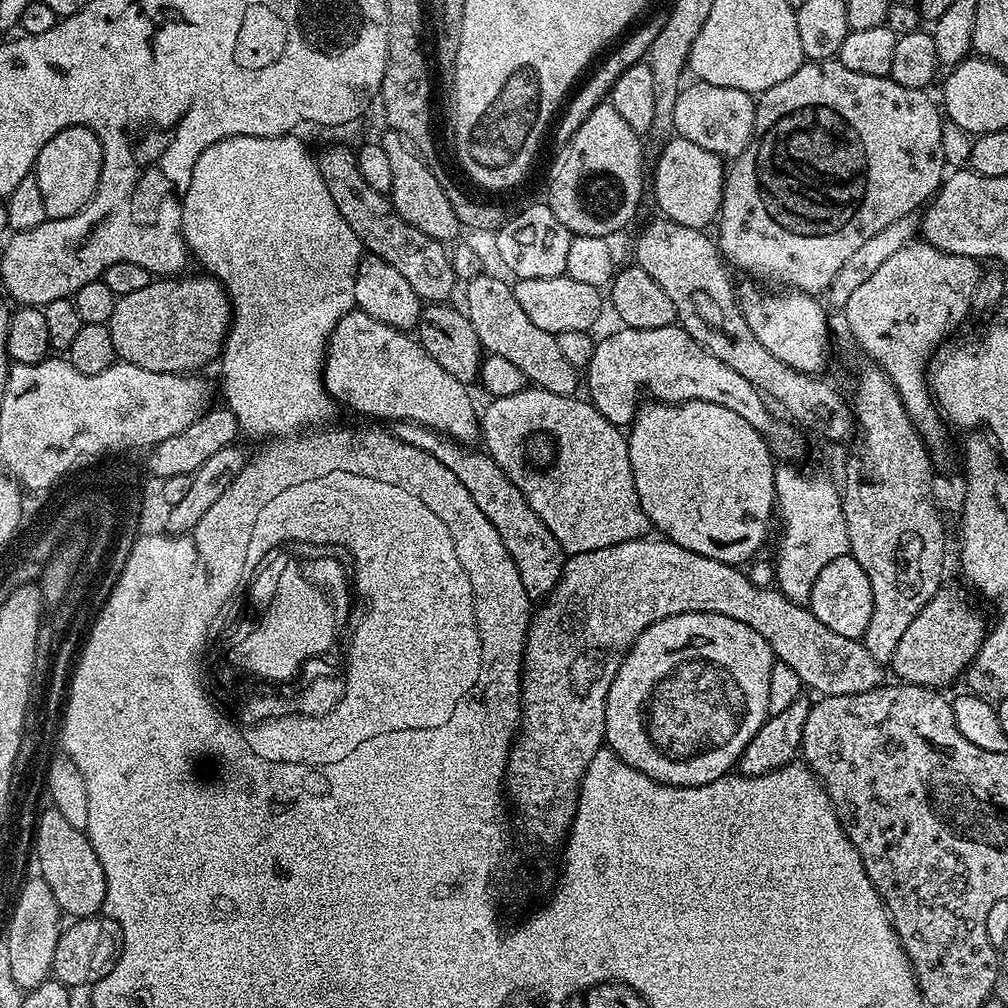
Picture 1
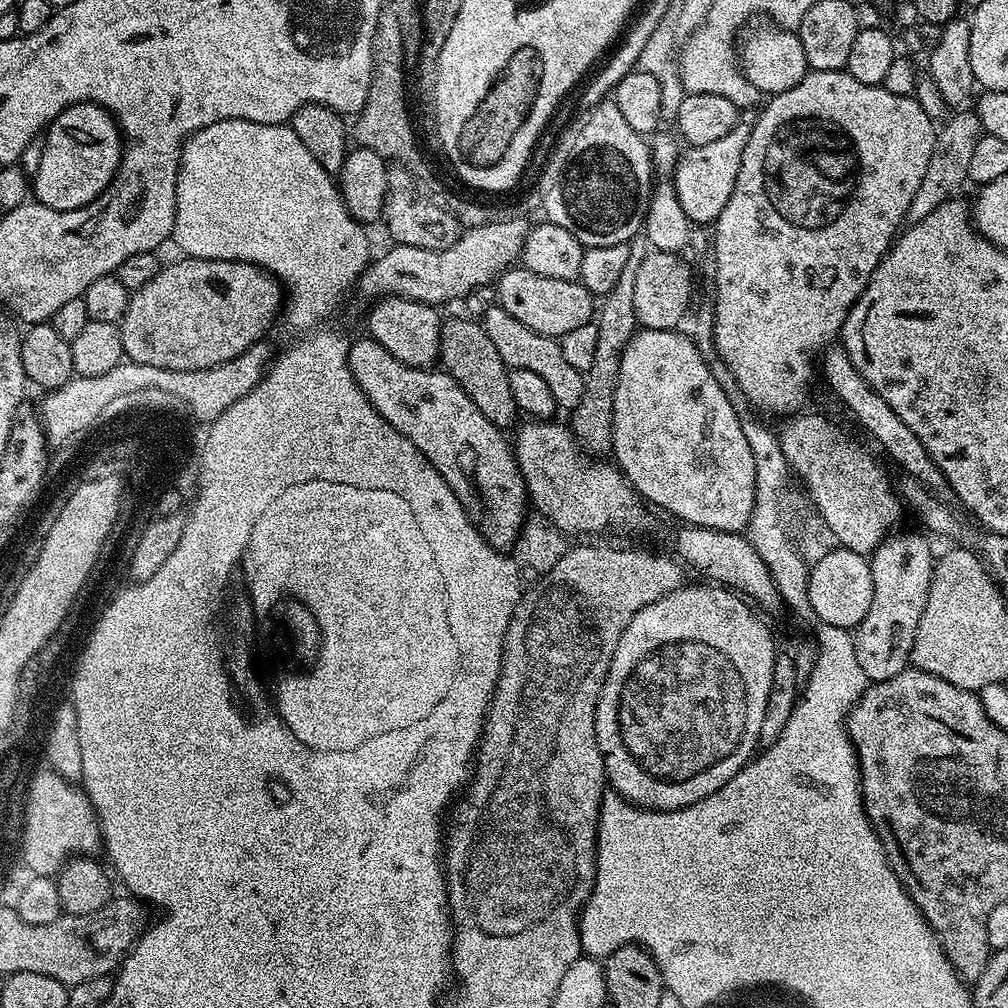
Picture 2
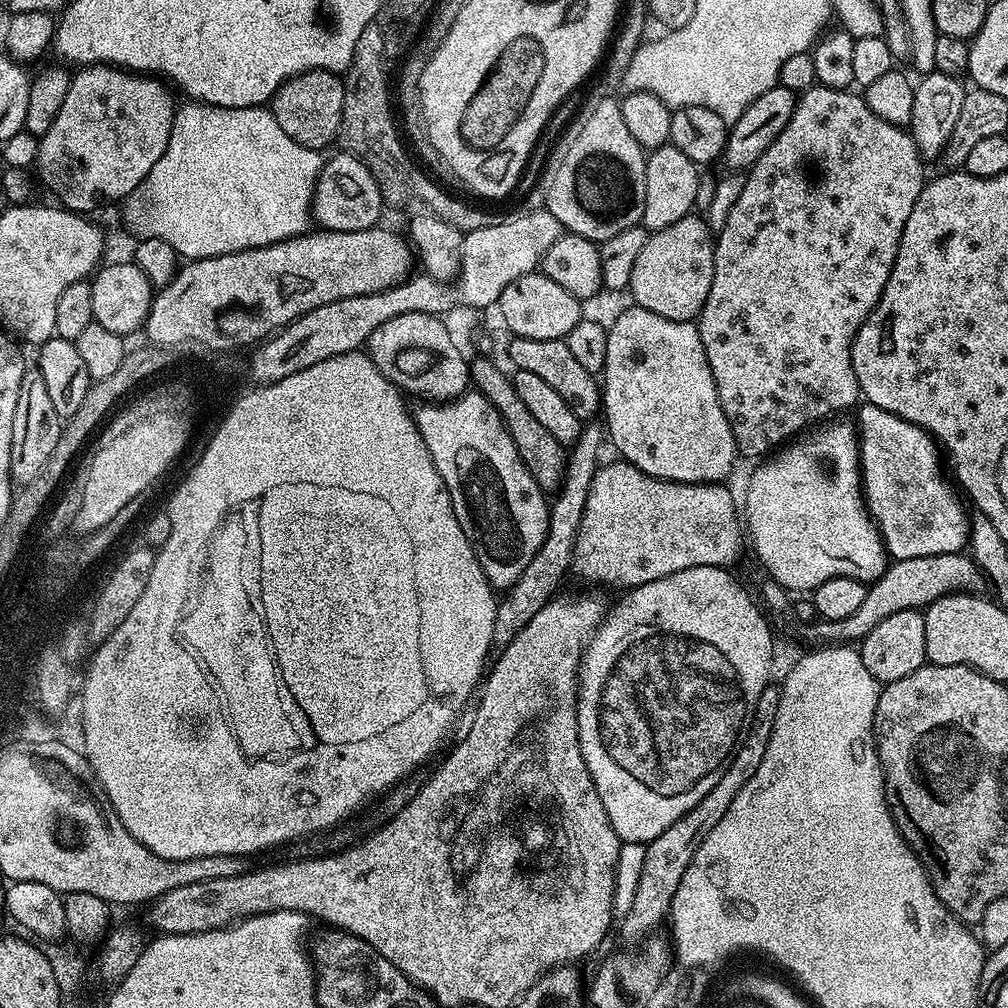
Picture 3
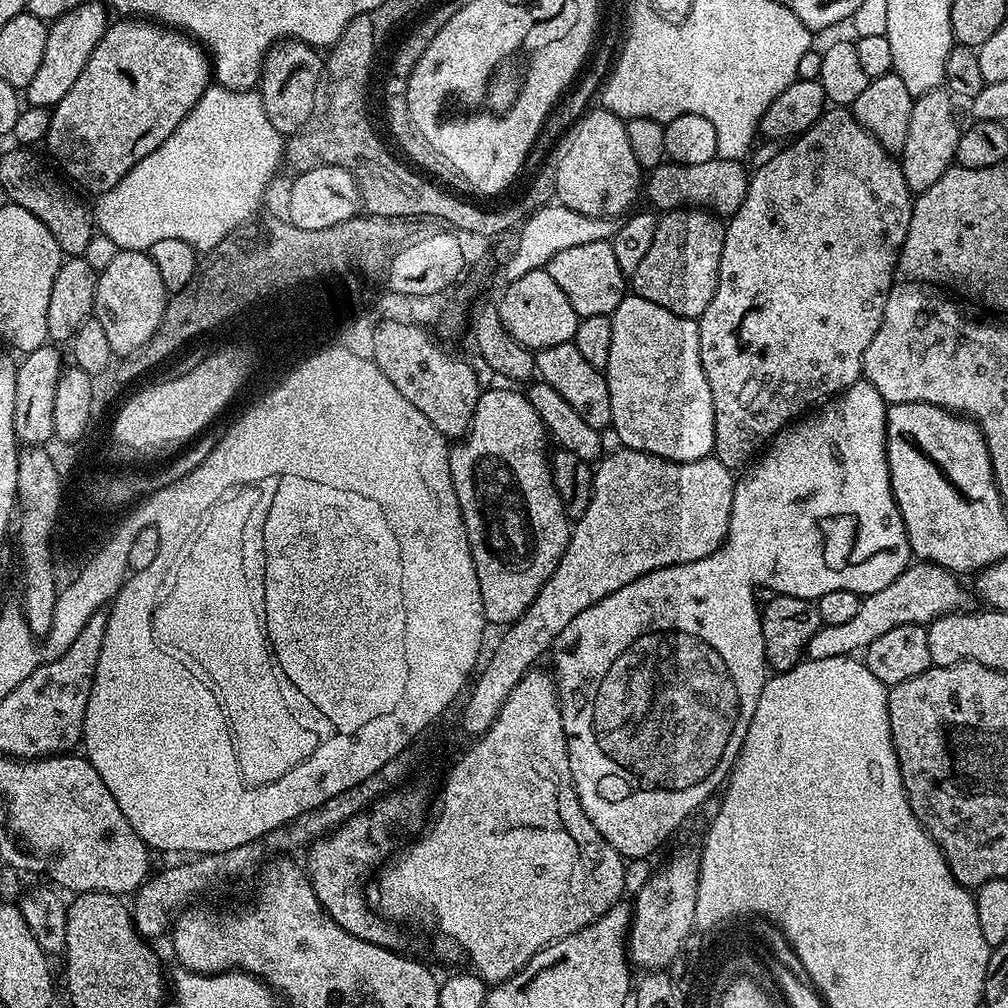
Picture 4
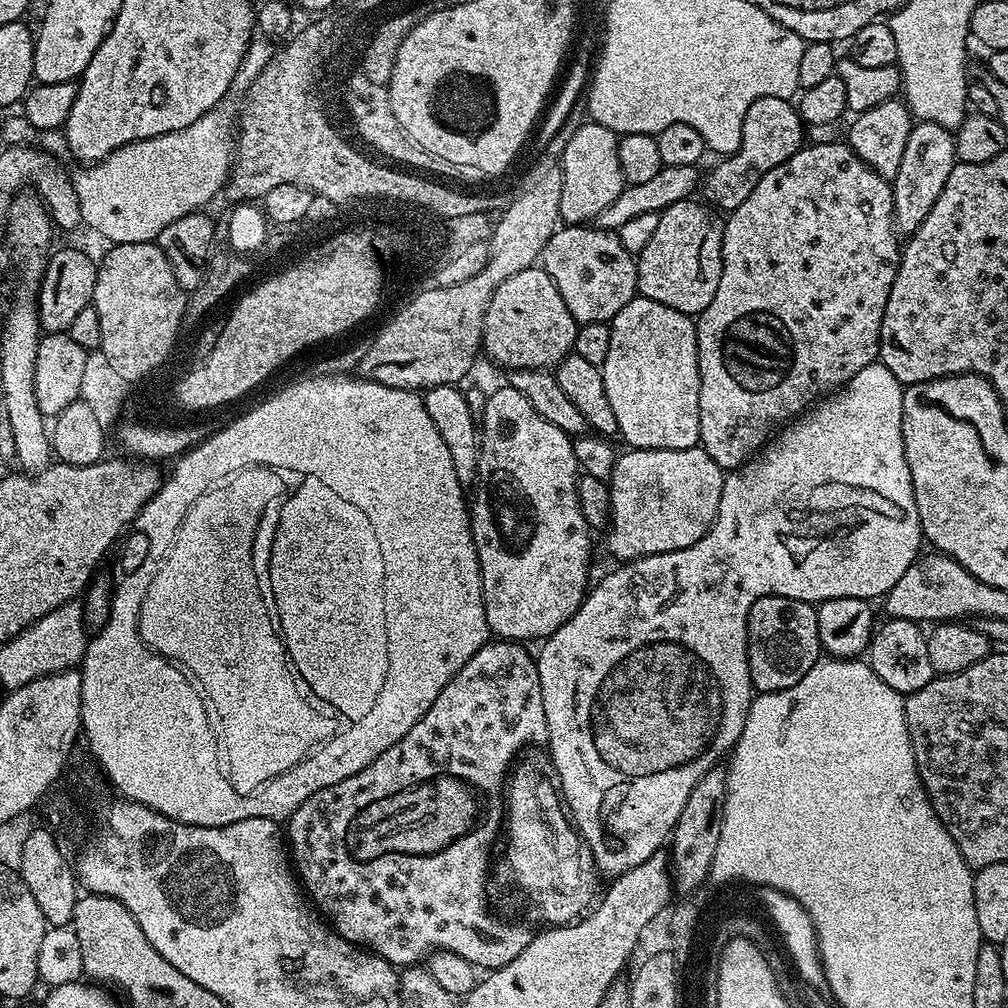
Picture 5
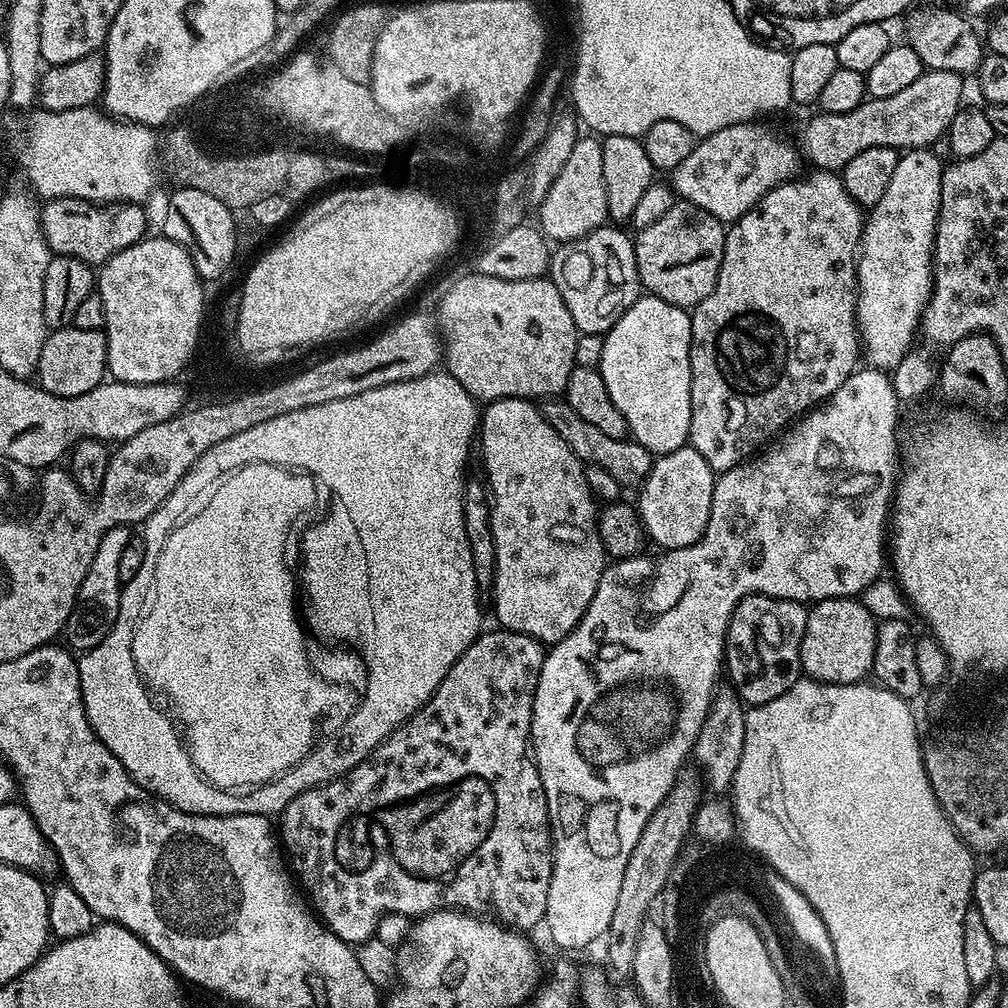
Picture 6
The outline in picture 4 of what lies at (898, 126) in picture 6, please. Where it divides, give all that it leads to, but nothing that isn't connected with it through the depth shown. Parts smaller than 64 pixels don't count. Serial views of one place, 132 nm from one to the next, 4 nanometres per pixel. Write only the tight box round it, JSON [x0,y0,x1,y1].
[644,157,748,218]

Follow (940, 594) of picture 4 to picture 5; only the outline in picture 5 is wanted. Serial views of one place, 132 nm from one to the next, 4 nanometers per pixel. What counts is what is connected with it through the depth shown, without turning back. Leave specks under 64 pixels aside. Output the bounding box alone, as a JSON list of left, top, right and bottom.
[884,552,998,624]

